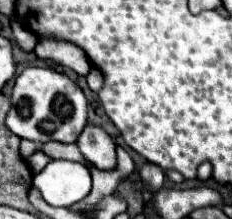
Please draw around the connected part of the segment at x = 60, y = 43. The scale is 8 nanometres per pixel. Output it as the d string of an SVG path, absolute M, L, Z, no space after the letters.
M39 38L39 42L35 44L35 54L39 58L51 58L57 64L63 64L63 66L75 70L81 76L87 76L91 70L91 64L89 64L89 58L85 56L85 52L81 48L77 48L75 44L67 44L65 40Z

